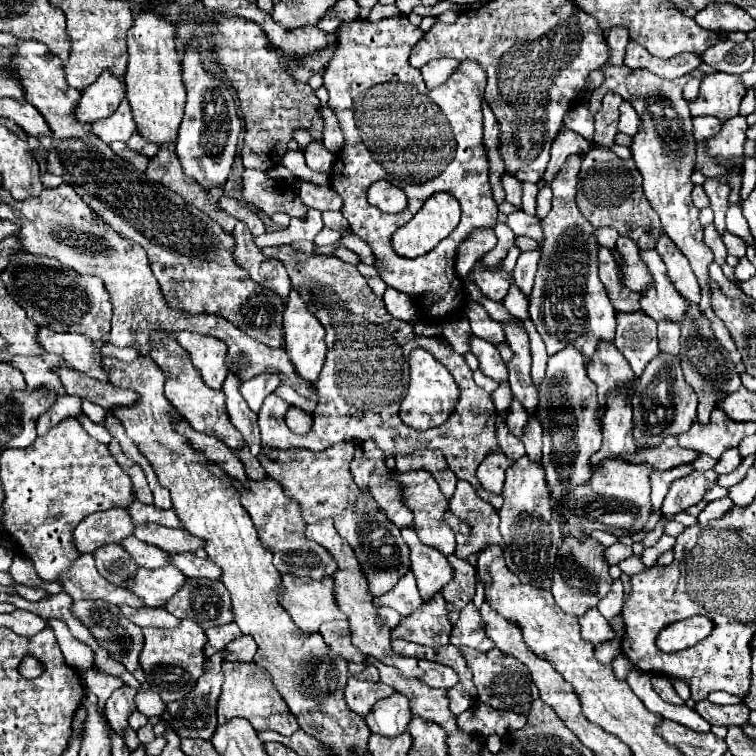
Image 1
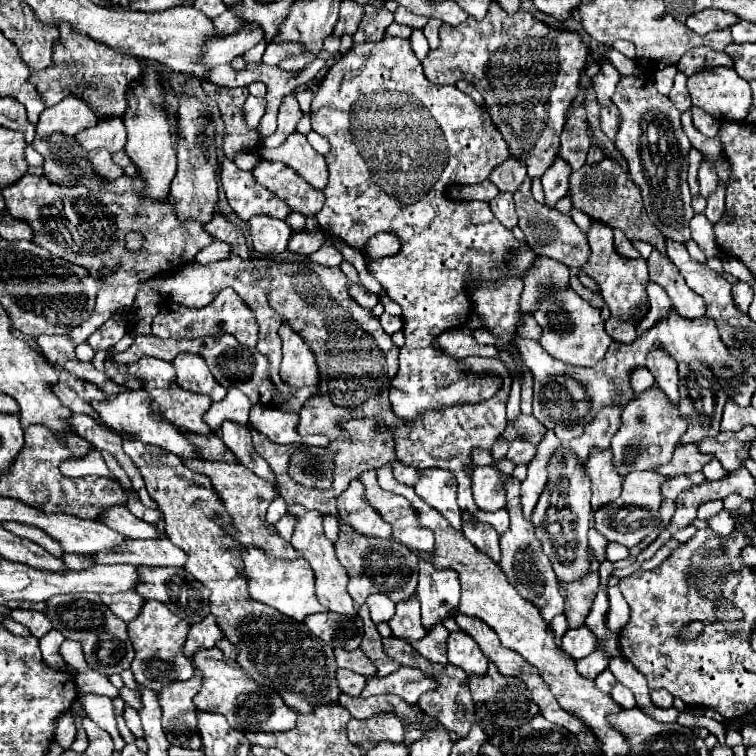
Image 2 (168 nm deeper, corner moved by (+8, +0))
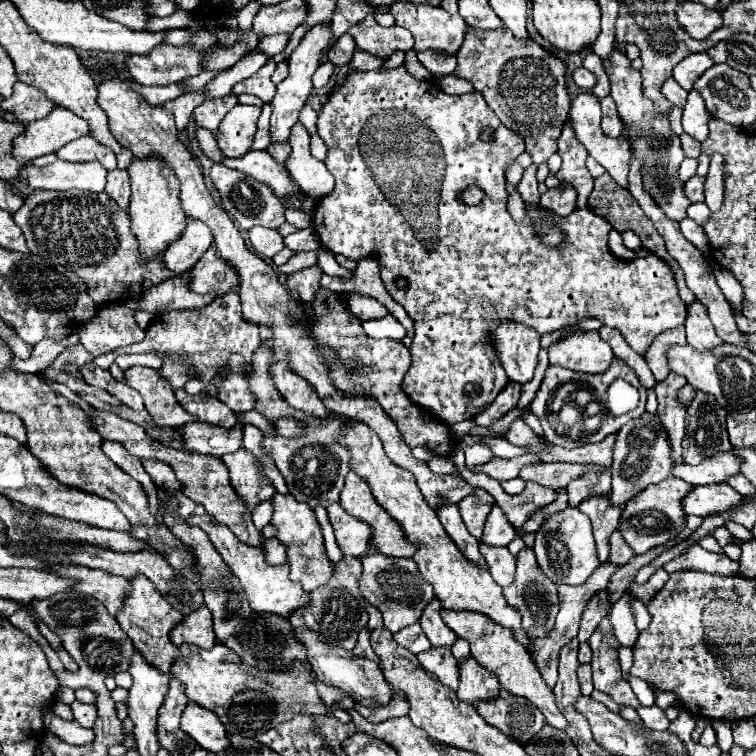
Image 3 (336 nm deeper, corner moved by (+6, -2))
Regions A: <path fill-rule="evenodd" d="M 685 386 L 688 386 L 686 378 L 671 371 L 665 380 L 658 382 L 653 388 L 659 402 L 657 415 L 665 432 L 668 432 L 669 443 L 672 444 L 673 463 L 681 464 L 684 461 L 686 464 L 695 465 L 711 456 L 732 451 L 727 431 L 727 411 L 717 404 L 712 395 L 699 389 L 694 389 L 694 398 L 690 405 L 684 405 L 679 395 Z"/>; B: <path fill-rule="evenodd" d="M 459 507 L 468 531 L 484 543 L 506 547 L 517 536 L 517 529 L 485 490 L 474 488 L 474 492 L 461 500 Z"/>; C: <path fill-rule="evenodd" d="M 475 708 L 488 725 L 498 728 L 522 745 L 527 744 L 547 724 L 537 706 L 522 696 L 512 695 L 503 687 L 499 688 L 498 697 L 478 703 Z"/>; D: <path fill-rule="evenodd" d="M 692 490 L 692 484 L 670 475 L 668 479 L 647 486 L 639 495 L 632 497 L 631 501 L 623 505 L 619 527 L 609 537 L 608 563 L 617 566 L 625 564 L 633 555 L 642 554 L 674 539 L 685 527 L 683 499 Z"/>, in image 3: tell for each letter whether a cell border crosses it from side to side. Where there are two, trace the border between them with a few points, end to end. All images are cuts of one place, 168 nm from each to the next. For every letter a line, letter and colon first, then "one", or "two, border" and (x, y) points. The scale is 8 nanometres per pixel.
A: two, border (686, 406), (685, 429), (681, 443), (683, 460)
B: two, border (494, 502), (485, 518), (480, 539)
C: one
D: two, border (617, 528), (621, 533), (623, 541), (634, 554)

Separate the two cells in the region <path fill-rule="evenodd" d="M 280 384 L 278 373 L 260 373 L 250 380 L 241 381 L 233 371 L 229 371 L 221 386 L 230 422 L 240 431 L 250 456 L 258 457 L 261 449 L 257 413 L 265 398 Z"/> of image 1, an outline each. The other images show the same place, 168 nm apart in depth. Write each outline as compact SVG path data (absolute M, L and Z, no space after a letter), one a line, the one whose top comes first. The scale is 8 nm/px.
M229 371L221 386L226 397L227 414L230 422L240 431L248 454L258 457L261 449L261 432L257 413L254 413L240 394L241 378Z
M260 373L250 380L241 381L240 394L254 413L258 413L265 398L281 384L278 373Z

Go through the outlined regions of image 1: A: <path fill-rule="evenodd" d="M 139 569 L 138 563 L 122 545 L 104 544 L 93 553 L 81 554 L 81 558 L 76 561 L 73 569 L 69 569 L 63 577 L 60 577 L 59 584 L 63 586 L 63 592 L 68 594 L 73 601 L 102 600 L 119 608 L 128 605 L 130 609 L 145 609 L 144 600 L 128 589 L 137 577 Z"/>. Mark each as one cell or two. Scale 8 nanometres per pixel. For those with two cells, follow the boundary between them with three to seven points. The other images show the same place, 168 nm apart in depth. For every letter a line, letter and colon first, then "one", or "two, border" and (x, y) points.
A: two, border (93, 553), (97, 571), (107, 581), (127, 588)

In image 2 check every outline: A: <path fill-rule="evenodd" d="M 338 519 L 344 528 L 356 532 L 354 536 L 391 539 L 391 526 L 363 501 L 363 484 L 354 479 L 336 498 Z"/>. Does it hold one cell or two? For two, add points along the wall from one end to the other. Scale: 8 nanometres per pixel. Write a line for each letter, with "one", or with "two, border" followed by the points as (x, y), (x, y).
A: one

